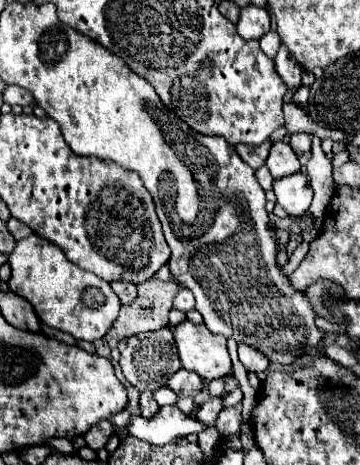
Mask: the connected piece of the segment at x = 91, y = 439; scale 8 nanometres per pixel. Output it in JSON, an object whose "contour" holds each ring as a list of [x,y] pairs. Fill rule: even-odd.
{"contour":[[[101,421],[101,423],[95,423],[85,435],[83,435],[83,439],[85,439],[85,443],[91,447],[91,449],[103,449],[105,447],[105,443],[107,443],[107,439],[113,435],[113,425],[109,423],[109,421]]]}

